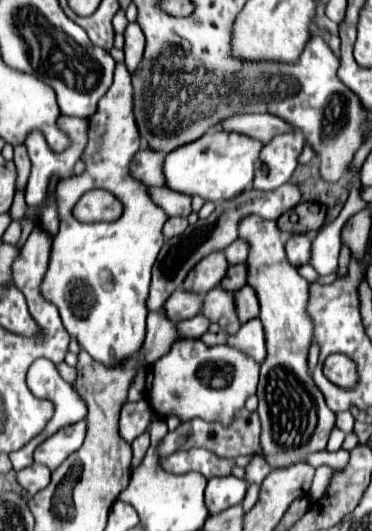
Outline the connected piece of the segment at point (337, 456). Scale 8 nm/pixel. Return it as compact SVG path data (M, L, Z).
M338 449L338 451L322 451L322 453L312 453L308 457L308 463L314 467L328 465L328 467L344 467L348 463L348 451Z

